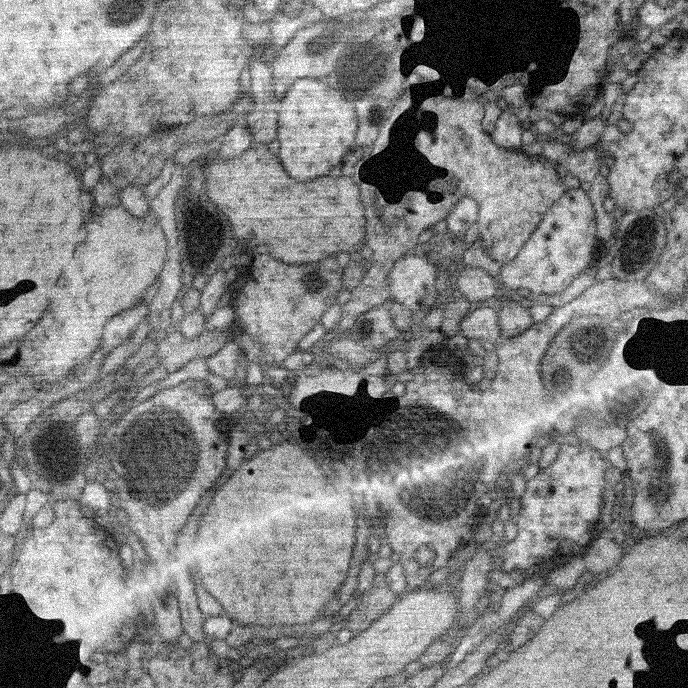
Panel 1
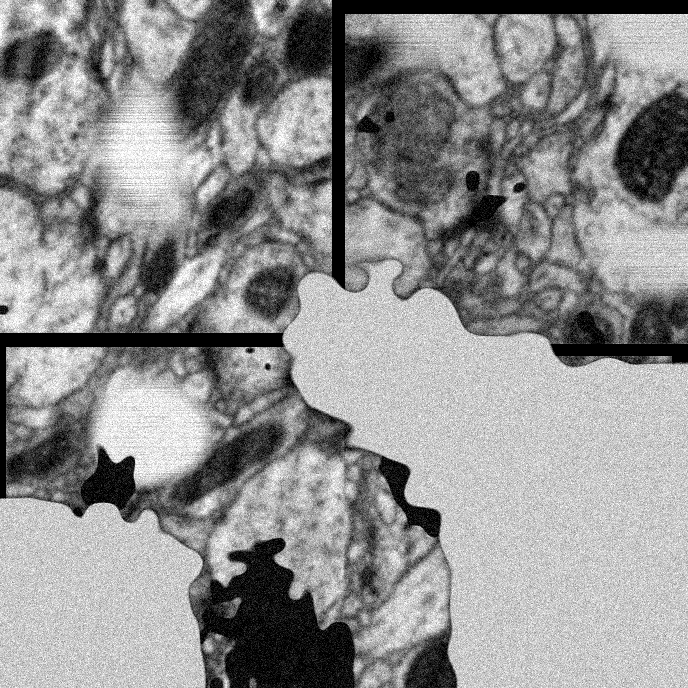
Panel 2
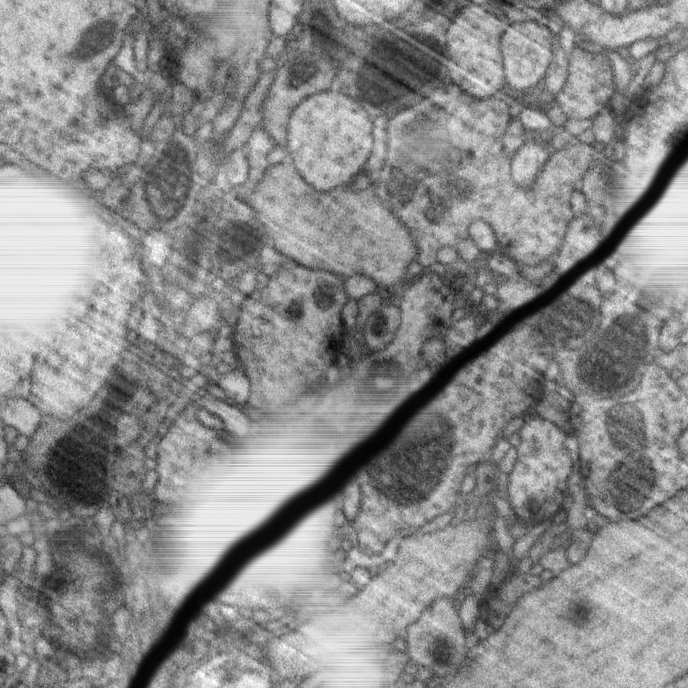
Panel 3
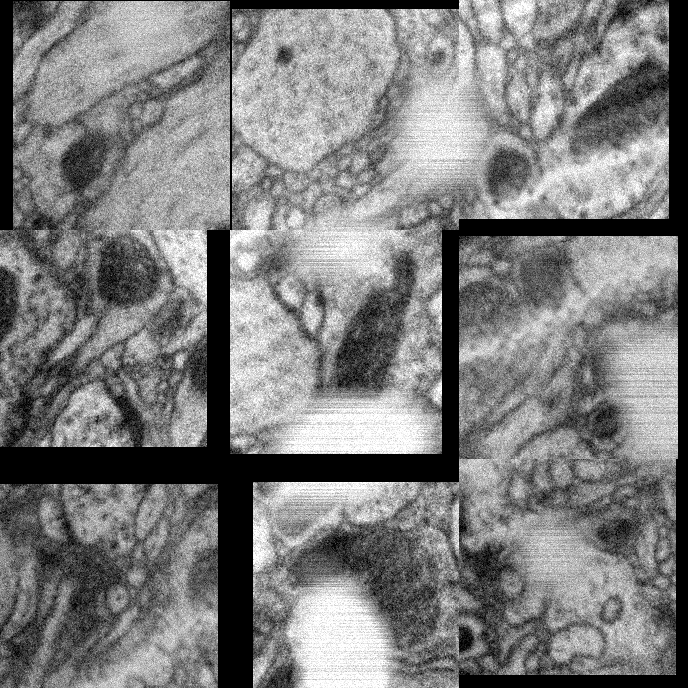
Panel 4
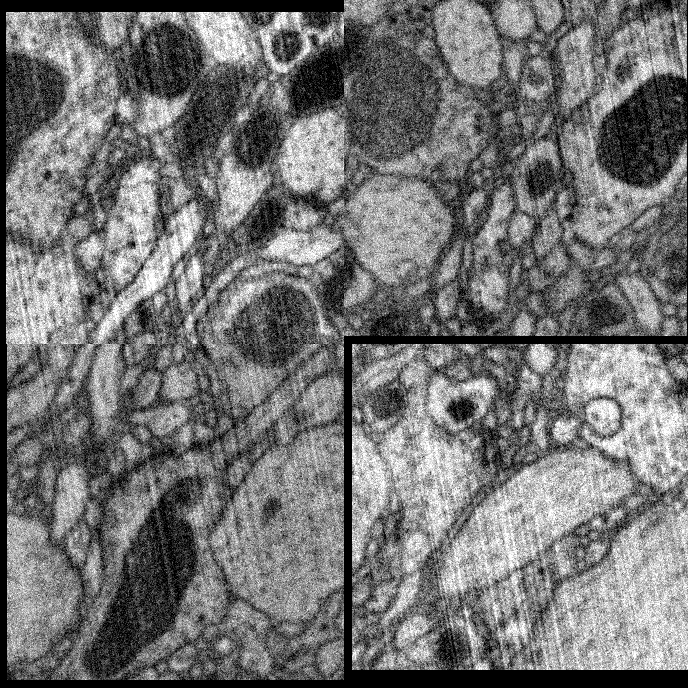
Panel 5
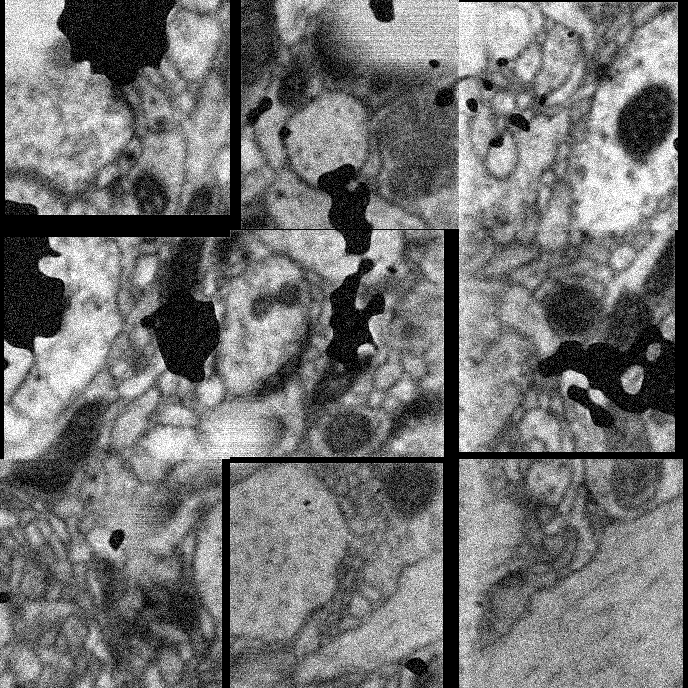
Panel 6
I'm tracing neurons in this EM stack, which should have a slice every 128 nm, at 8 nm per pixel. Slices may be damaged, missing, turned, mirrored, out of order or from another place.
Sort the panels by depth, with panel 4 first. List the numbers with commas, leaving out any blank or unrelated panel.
4, 5, 2, 6, 3, 1

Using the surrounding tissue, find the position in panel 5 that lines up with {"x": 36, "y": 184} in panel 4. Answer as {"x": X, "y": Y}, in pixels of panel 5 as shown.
{"x": 479, "y": 629}

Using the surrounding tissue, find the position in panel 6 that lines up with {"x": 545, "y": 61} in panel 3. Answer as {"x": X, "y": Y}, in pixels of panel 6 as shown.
{"x": 519, "y": 39}

